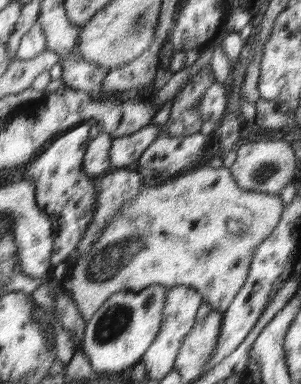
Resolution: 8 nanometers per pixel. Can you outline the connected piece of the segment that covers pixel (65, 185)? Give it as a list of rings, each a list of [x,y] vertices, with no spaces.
[[[83,122],[68,130],[48,146],[23,172],[21,180],[32,181],[36,187],[36,204],[52,225],[53,250],[50,264],[56,268],[66,259],[74,256],[74,249],[82,240],[93,217],[96,184],[86,176],[82,162],[91,142],[91,123]]]

